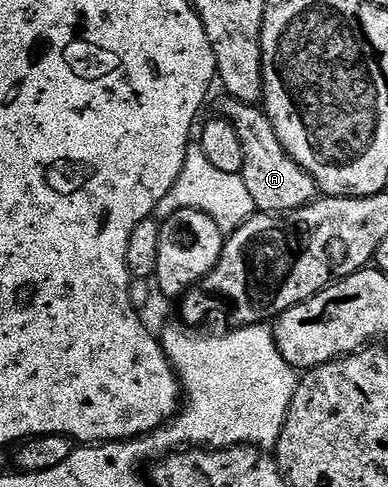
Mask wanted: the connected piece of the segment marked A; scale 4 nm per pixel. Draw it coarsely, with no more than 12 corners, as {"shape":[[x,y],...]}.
{"shape":[[222,97],[259,212],[314,202],[312,176],[261,106]]}

